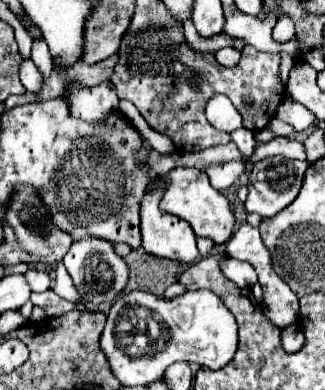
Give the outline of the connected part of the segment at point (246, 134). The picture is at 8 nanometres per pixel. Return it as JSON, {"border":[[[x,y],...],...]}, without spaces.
{"border":[[[240,127],[240,129],[232,131],[232,141],[238,143],[240,151],[242,151],[246,157],[250,157],[250,155],[254,153],[254,145],[256,145],[256,141],[254,141],[254,133],[252,133],[252,131]]]}

